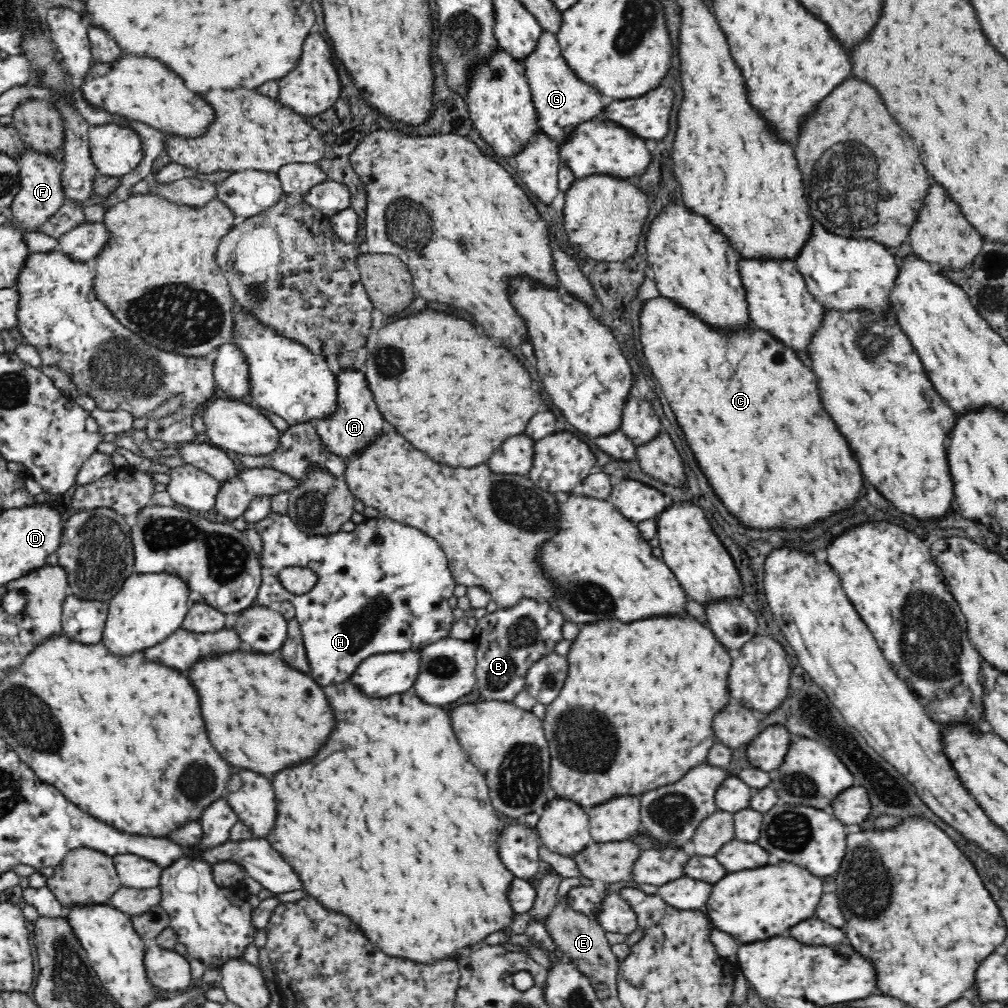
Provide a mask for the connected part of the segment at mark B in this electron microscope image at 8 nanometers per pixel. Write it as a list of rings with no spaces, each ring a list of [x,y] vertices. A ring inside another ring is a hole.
[[[522,599],[516,608],[499,609],[482,616],[470,639],[477,648],[475,690],[478,695],[482,696],[485,702],[513,702],[516,695],[527,687],[530,667],[545,656],[556,652],[556,645],[564,639],[564,624],[563,614],[554,609],[550,603],[530,599]]]

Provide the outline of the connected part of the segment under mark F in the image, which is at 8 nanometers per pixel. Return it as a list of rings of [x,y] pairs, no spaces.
[[[30,149],[20,160],[22,192],[11,204],[16,225],[26,232],[43,232],[46,223],[61,210],[67,200],[65,185],[62,182],[63,164],[53,156],[36,153]]]

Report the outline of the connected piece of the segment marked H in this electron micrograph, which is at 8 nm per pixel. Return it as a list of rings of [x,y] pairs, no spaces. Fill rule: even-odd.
[[[271,512],[268,518],[257,522],[255,529],[263,540],[263,553],[261,554],[260,560],[263,583],[257,596],[256,606],[271,606],[276,601],[288,601],[295,607],[295,618],[300,624],[300,629],[302,629],[307,655],[310,665],[312,665],[310,676],[314,676],[314,680],[318,680],[322,686],[332,686],[332,684],[346,682],[348,676],[350,676],[350,672],[354,672],[354,668],[358,668],[361,662],[369,656],[382,655],[384,652],[386,654],[392,654],[404,651],[418,651],[424,648],[426,644],[430,644],[431,641],[436,641],[440,637],[450,635],[452,622],[455,620],[455,617],[452,613],[452,608],[450,608],[448,598],[454,594],[454,587],[457,584],[454,580],[453,572],[450,570],[449,560],[443,548],[436,540],[430,538],[430,536],[426,536],[422,531],[410,526],[404,526],[404,524],[400,524],[398,521],[380,515],[366,518],[362,523],[357,524],[352,532],[340,531],[328,536],[312,536],[298,528],[289,515],[279,515],[275,512]],[[294,565],[310,568],[316,574],[314,586],[308,592],[304,592],[304,594],[294,594],[286,590],[281,585],[280,579],[278,579],[278,571],[282,567]]]

